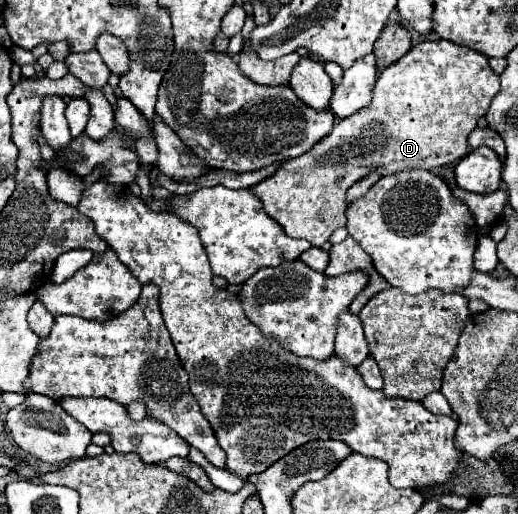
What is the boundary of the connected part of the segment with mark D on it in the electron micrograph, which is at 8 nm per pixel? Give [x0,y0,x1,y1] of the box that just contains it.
[251,39,499,247]

